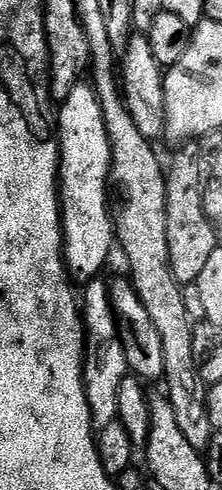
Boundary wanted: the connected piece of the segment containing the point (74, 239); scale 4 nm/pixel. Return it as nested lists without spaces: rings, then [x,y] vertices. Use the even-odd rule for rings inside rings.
[[[81,82],[81,83],[76,84],[74,86],[74,88],[72,90],[70,90],[70,94],[66,97],[66,99],[64,99],[62,101],[62,103],[59,105],[59,108],[60,108],[60,120],[59,120],[59,116],[58,116],[58,143],[60,146],[60,166],[58,169],[58,187],[60,190],[60,226],[64,233],[64,263],[68,269],[69,277],[71,277],[71,279],[73,281],[75,281],[75,283],[77,285],[87,286],[87,285],[93,283],[93,281],[95,281],[97,279],[97,277],[99,277],[96,275],[98,275],[99,272],[103,270],[104,263],[107,262],[108,255],[111,254],[112,248],[113,248],[113,252],[114,252],[114,245],[116,244],[116,229],[113,228],[113,226],[112,226],[112,213],[110,211],[110,197],[108,195],[108,175],[110,174],[110,170],[112,169],[112,151],[110,150],[110,138],[106,134],[106,122],[104,121],[104,115],[102,114],[102,106],[96,100],[96,90],[95,90],[95,88],[92,87],[91,83]]]

